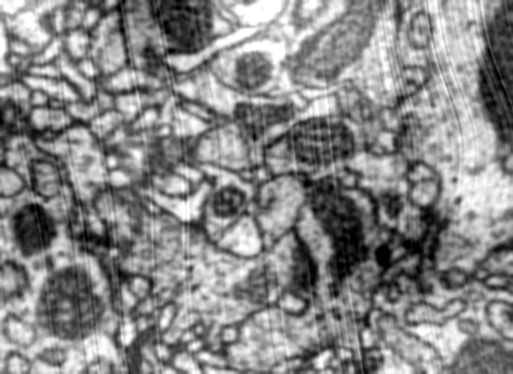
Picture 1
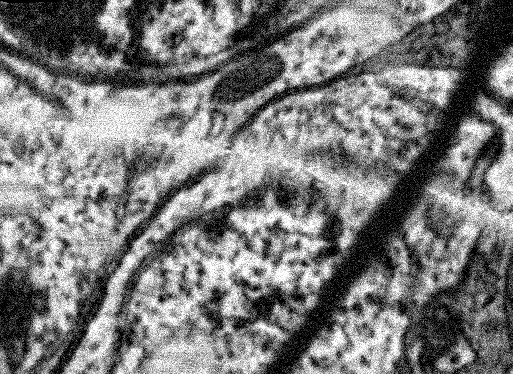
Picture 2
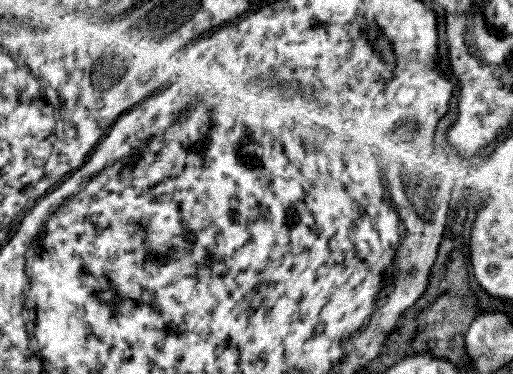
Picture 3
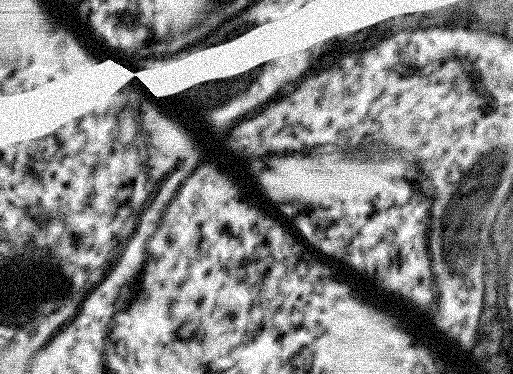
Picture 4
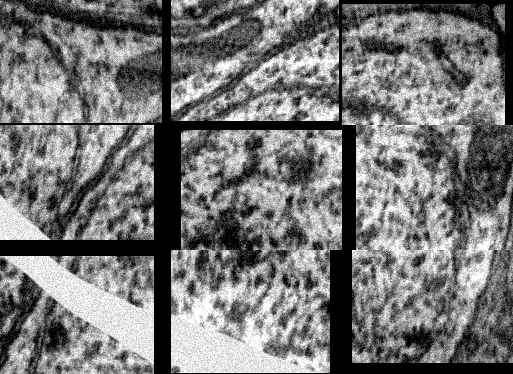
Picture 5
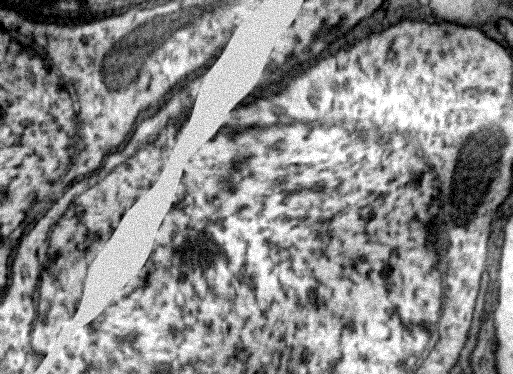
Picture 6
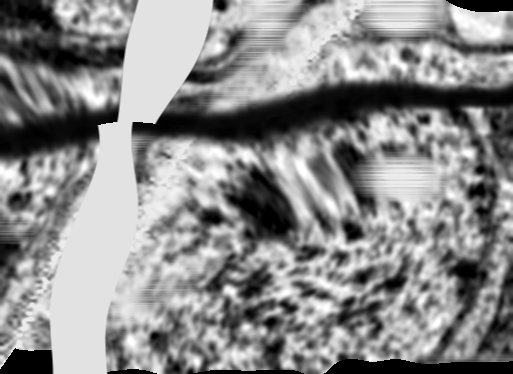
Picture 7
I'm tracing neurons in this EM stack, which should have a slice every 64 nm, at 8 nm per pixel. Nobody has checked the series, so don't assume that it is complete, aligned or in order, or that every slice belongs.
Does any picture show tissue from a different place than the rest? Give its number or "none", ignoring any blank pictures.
1

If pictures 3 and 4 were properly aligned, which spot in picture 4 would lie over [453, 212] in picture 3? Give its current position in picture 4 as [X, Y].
[488, 262]

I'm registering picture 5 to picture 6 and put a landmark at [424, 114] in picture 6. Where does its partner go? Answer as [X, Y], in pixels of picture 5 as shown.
[411, 92]

